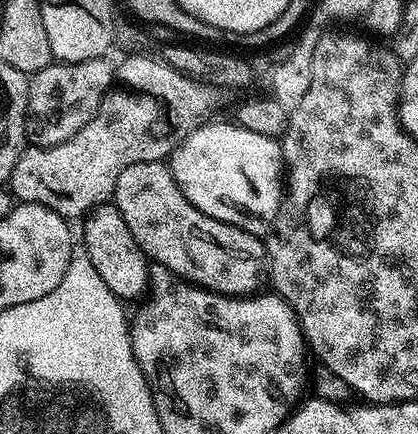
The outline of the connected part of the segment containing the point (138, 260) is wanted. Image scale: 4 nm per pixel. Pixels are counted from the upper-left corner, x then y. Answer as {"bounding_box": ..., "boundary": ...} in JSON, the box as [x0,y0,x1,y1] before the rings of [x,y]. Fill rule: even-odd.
{"bounding_box":[80,203,150,303],"boundary":[[[107,203],[105,205],[97,205],[92,210],[92,212],[81,222],[82,225],[82,237],[80,233],[80,241],[82,244],[82,241],[84,244],[84,251],[88,255],[88,259],[92,259],[92,265],[96,267],[96,272],[100,274],[100,279],[104,279],[104,283],[108,283],[108,291],[112,291],[115,293],[117,297],[119,297],[123,302],[129,303],[130,300],[133,299],[133,297],[141,298],[143,294],[147,292],[148,289],[148,282],[150,279],[150,265],[148,264],[148,258],[146,253],[138,246],[136,243],[136,239],[132,239],[132,231],[128,231],[128,223],[124,223],[124,215],[120,215],[120,211],[117,207],[114,206],[112,203]]]}

